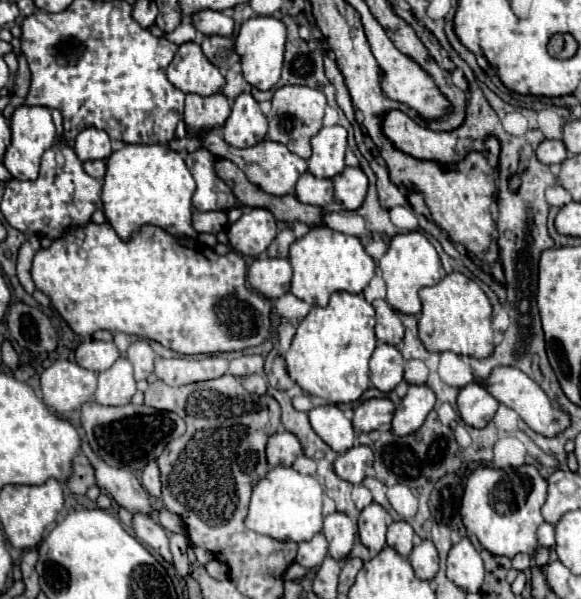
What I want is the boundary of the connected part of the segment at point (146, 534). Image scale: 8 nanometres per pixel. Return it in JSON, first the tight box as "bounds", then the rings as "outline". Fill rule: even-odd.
{"bounds":[132,512,172,562],"outline":[[[136,512],[132,516],[132,528],[134,528],[136,538],[140,542],[154,548],[166,562],[172,562],[172,554],[168,548],[168,534],[164,532],[164,528],[158,524],[156,518],[142,514],[142,512]]]}

